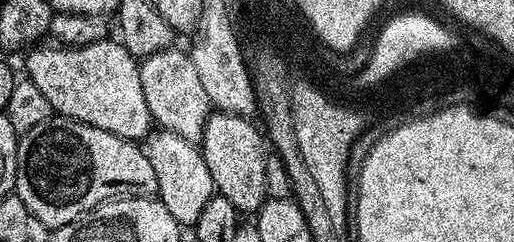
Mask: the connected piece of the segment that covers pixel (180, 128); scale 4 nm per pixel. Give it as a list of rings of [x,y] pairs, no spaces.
[[[177,49],[155,52],[150,58],[140,59],[139,80],[143,80],[143,96],[147,96],[147,106],[160,129],[197,144],[205,137],[205,125],[211,113],[209,97],[192,57]]]

